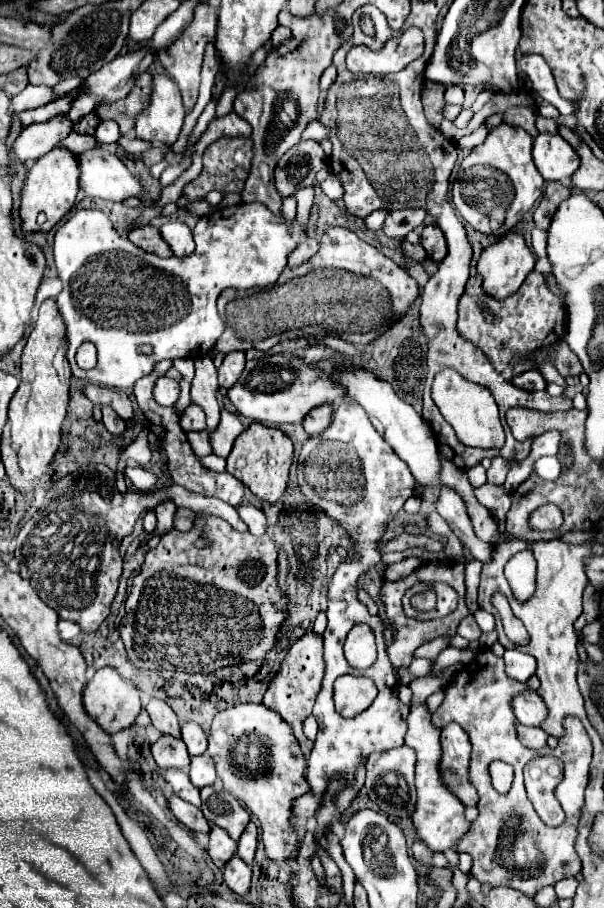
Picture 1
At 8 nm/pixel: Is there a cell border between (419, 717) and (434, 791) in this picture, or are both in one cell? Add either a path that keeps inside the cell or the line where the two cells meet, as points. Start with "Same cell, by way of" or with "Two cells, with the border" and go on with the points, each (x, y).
Same cell, by way of (428, 755)

